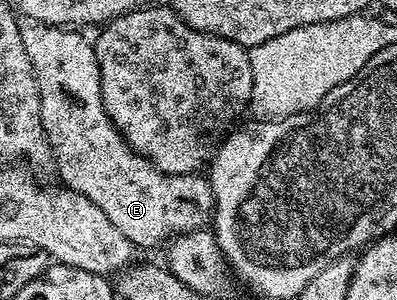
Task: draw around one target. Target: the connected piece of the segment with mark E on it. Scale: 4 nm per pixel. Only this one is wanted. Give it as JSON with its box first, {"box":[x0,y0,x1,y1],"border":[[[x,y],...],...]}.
{"box":[21,21,213,247],"border":[[[26,21],[21,26],[21,39],[23,40],[23,48],[27,52],[27,56],[33,65],[33,77],[37,80],[39,88],[39,96],[41,97],[41,119],[43,120],[43,132],[47,136],[47,140],[51,146],[53,153],[53,164],[56,173],[61,173],[60,181],[69,189],[79,192],[83,196],[87,196],[87,200],[91,200],[91,204],[95,204],[95,208],[100,208],[107,215],[107,220],[111,220],[111,224],[115,224],[115,228],[119,228],[119,232],[123,232],[123,236],[127,236],[127,240],[131,240],[134,247],[141,246],[157,246],[161,241],[172,240],[179,234],[186,234],[192,230],[202,229],[210,221],[213,213],[213,193],[209,187],[208,177],[196,174],[168,174],[167,172],[159,172],[159,168],[155,168],[155,164],[151,164],[143,156],[139,156],[127,143],[125,138],[115,128],[115,124],[107,116],[107,112],[103,108],[103,100],[101,99],[101,81],[99,80],[99,64],[97,57],[93,51],[93,42],[85,39],[84,33],[78,32],[73,28],[62,28],[59,26],[45,26],[41,22]]]}

